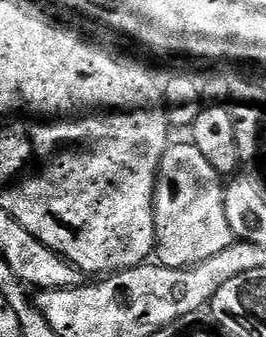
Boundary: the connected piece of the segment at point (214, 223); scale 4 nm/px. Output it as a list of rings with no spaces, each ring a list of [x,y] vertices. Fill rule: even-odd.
[[[190,142],[172,143],[165,150],[159,163],[159,173],[155,175],[155,251],[158,263],[166,268],[191,268],[195,264],[213,258],[213,254],[221,254],[230,244],[235,243],[233,230],[229,230],[229,218],[225,218],[224,177],[213,166],[209,166],[205,154],[197,150]]]

